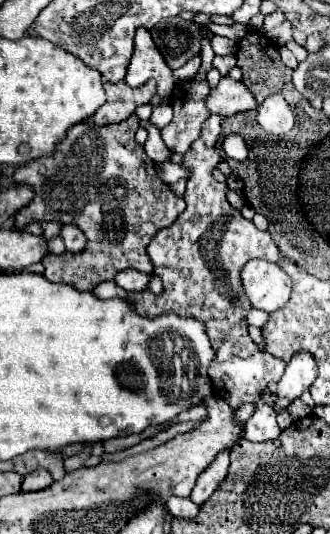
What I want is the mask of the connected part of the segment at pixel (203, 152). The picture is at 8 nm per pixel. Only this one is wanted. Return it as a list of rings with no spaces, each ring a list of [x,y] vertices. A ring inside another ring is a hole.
[[[210,115],[202,127],[202,135],[188,153],[184,155],[184,165],[192,169],[192,177],[186,185],[184,213],[166,229],[156,233],[152,243],[148,245],[148,257],[154,265],[154,275],[162,279],[164,291],[160,295],[152,295],[146,291],[127,293],[114,281],[100,283],[94,293],[100,299],[108,297],[126,297],[133,309],[144,317],[156,317],[168,311],[176,311],[178,315],[196,315],[208,327],[208,335],[212,339],[212,347],[216,351],[216,361],[208,369],[210,379],[214,381],[214,391],[218,397],[224,397],[232,407],[242,403],[256,403],[256,413],[246,421],[244,437],[250,441],[276,441],[282,433],[276,423],[276,411],[260,401],[260,391],[270,383],[282,377],[286,363],[262,353],[248,335],[246,315],[252,309],[248,301],[240,271],[250,259],[259,258],[276,263],[280,251],[272,241],[268,231],[260,231],[252,221],[244,219],[238,209],[234,209],[228,199],[226,183],[218,183],[212,177],[212,169],[222,161],[216,143],[222,129],[222,117]]]

